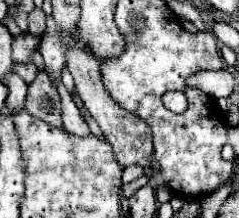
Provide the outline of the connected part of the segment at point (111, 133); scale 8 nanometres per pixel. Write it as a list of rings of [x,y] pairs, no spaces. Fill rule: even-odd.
[[[69,40],[67,42],[71,46],[69,50],[69,62],[67,68],[75,78],[75,86],[77,86],[77,94],[81,96],[85,108],[89,110],[89,114],[95,118],[95,122],[99,124],[101,132],[107,136],[107,140],[113,144],[113,152],[117,152],[117,160],[121,160],[123,166],[131,166],[131,164],[141,164],[143,168],[151,166],[151,158],[153,158],[153,144],[151,144],[151,128],[137,118],[137,114],[127,112],[121,104],[117,104],[107,88],[103,86],[101,80],[101,70],[99,70],[99,62],[95,62],[95,56],[91,56],[79,42]]]

